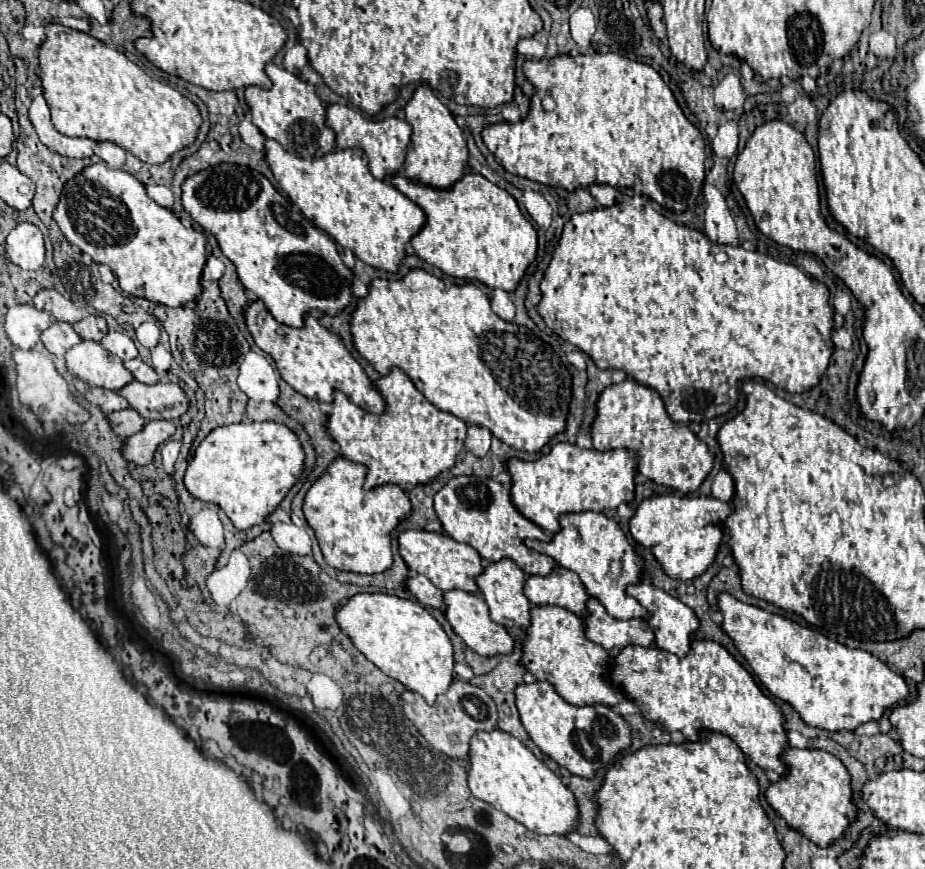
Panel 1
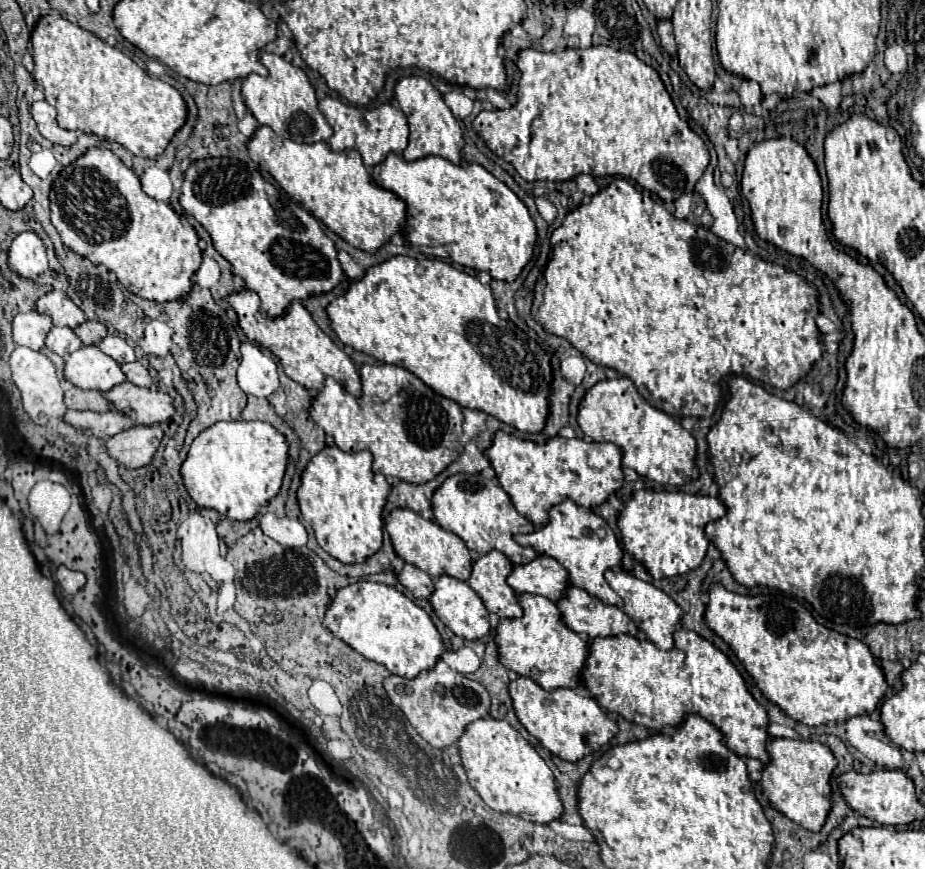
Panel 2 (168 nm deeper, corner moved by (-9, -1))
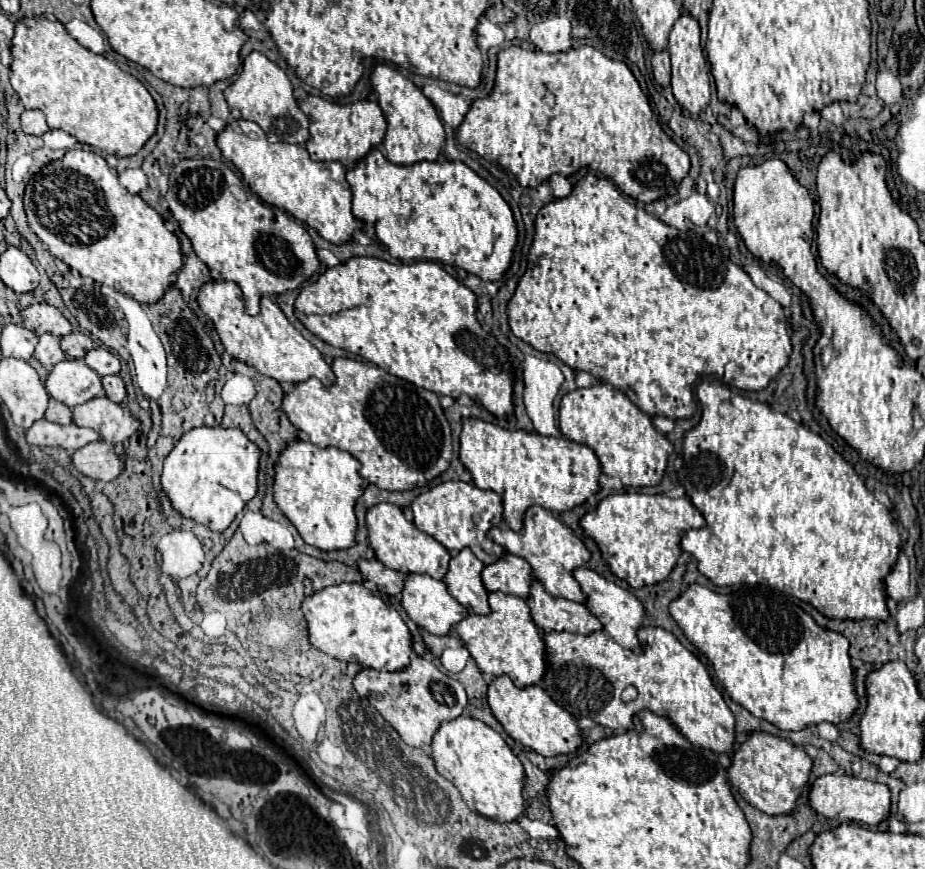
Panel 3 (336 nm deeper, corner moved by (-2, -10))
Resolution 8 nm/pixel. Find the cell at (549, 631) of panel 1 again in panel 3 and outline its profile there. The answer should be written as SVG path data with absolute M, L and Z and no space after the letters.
M495 591L489 593L489 605L493 609L491 615L471 615L455 627L455 633L471 651L471 657L475 659L477 667L491 677L509 675L519 689L541 683L547 671L547 645L541 637L539 627L531 619L531 609L527 601L515 595Z

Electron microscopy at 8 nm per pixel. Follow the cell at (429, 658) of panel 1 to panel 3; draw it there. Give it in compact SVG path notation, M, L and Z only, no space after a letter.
M341 583L325 587L303 601L303 615L309 625L311 643L327 655L359 663L377 671L397 673L409 667L413 655L413 635L393 605L385 603L377 591L363 583Z

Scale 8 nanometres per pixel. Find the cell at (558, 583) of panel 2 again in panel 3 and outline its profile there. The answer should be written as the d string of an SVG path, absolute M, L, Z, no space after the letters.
M507 553L497 563L487 565L481 577L487 591L503 591L507 595L517 595L521 599L529 599L531 585L537 581L531 565L525 559L511 553Z

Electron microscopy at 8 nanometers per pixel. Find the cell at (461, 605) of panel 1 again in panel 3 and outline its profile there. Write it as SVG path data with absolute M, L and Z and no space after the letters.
M407 575L405 589L403 589L403 607L407 615L421 627L427 629L433 635L451 635L453 627L469 615L467 607L463 607L455 597L449 595L447 585L439 579L433 579L429 575Z

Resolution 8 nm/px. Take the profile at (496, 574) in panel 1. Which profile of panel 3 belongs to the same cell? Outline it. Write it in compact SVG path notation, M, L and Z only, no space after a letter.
M463 549L451 559L449 571L443 579L447 583L449 593L473 615L491 613L489 593L481 579L483 567L485 563L479 561L471 549Z

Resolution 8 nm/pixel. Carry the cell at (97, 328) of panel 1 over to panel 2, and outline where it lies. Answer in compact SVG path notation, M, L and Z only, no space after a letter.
M88 320L88 322L84 322L84 324L80 324L78 328L74 328L74 332L76 332L76 336L86 344L86 346L90 346L90 344L100 344L102 342L102 338L106 338L106 326L102 324L102 322L98 322L98 320Z

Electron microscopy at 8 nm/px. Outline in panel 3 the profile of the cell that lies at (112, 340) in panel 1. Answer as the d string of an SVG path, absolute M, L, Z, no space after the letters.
M97 347L89 351L83 359L91 369L95 369L99 375L115 375L121 371L121 361L115 353L111 353L105 347Z

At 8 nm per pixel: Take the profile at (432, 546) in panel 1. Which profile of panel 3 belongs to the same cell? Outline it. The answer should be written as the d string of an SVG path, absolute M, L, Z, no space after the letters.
M379 503L371 511L367 511L367 529L369 543L377 555L377 559L399 573L425 573L433 579L443 579L451 561L449 551L431 535L419 531L409 519L405 519L403 511L391 503Z

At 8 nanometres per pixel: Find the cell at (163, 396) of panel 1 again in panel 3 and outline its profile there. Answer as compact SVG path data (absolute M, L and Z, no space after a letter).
M99 395L73 409L73 423L79 427L91 427L101 433L103 441L113 445L123 445L135 435L141 427L139 417L135 417L129 407L111 401L105 395Z

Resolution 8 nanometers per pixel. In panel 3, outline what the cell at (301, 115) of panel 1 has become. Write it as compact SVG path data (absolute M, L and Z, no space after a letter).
M253 51L245 61L239 77L233 85L225 89L225 99L231 109L237 109L243 119L257 123L269 141L273 143L299 143L305 145L311 139L309 119L299 109L299 103L293 95L293 85L287 73L273 61L269 61L263 53Z

